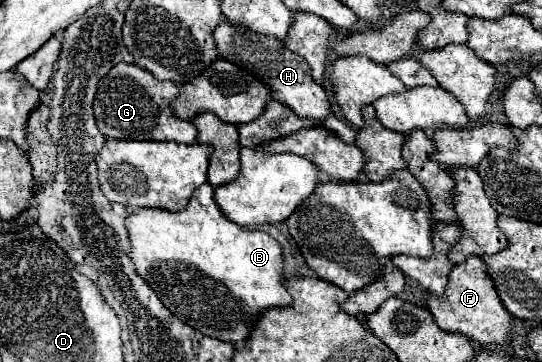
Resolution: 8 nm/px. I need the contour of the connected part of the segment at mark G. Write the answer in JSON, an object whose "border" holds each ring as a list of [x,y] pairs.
{"border":[[[117,63],[97,83],[93,101],[93,115],[99,131],[107,139],[139,139],[139,141],[175,141],[195,143],[197,129],[191,121],[175,117],[171,111],[173,99],[179,95],[179,87],[171,81],[159,81],[135,63]]]}

